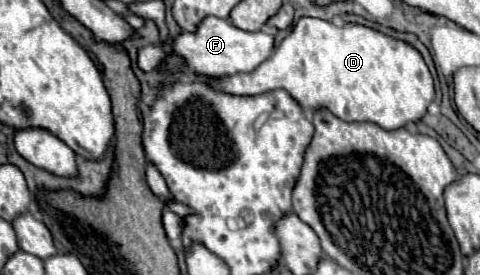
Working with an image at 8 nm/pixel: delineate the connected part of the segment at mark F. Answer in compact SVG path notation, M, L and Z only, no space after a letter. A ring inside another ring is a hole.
M209 16L201 22L197 32L181 32L173 44L173 50L181 54L191 72L201 76L231 76L237 72L253 72L263 60L273 54L275 38L265 32L245 32L233 26L229 20Z

